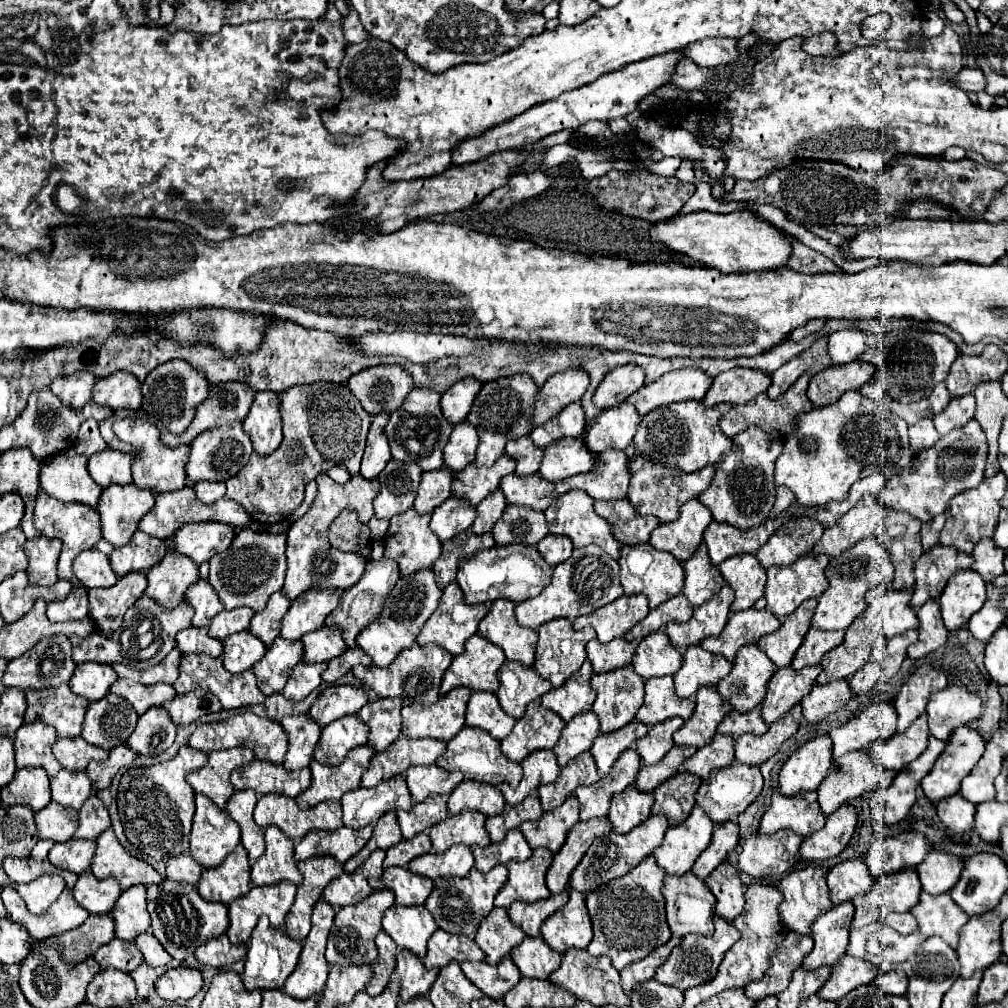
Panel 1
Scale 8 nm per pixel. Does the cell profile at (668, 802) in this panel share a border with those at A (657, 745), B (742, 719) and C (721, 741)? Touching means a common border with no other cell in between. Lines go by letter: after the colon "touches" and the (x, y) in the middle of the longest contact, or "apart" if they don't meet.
A: apart
B: apart
C: touches (692, 774)

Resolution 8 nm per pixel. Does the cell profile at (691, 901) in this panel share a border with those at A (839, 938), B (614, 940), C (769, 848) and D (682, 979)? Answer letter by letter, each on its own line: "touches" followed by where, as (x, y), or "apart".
A: apart
B: touches (664, 906)
C: apart
D: touches (703, 935)

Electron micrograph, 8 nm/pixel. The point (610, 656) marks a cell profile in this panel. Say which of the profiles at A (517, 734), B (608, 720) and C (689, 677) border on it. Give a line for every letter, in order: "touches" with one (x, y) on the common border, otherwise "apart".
A: apart
B: touches (611, 670)
C: apart

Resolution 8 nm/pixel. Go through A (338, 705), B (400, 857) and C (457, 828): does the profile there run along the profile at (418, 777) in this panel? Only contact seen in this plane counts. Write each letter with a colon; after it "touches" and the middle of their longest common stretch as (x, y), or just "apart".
A: apart
B: apart
C: apart

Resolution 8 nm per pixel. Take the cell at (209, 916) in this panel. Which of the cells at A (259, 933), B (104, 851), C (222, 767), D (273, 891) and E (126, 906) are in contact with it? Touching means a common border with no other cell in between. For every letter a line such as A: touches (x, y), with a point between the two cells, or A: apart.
A: apart
B: touches (155, 884)
C: apart
D: touches (228, 919)
E: touches (147, 908)

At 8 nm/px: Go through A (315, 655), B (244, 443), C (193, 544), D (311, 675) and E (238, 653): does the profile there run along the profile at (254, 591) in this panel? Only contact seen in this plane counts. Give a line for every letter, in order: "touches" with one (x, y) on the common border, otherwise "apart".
A: apart
B: apart
C: touches (224, 550)
D: apart
E: apart

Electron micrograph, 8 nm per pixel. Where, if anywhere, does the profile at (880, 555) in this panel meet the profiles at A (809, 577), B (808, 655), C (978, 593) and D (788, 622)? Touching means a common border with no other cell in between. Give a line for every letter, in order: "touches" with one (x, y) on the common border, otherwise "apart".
A: touches (827, 579)
B: touches (827, 630)
C: apart
D: touches (813, 612)

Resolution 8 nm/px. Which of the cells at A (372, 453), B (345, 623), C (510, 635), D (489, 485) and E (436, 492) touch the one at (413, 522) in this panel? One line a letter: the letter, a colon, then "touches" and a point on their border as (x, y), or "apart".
A: apart
B: touches (395, 562)
C: apart
D: apart
E: touches (420, 513)

